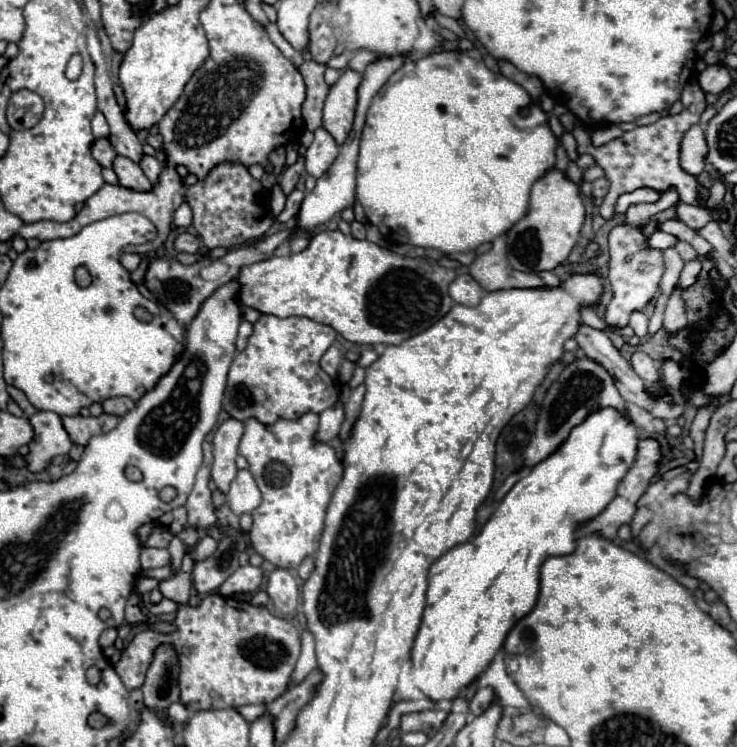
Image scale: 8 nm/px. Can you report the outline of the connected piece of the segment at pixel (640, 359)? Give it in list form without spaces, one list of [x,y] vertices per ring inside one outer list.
[[[633,353],[633,359],[631,359],[631,365],[635,369],[635,373],[647,383],[647,385],[653,385],[653,383],[661,383],[661,369],[659,369],[659,363],[653,361],[649,355],[645,353]]]

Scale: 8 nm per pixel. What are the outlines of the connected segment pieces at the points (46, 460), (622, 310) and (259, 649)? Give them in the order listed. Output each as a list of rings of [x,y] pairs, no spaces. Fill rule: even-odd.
[[[39,411],[29,417],[35,437],[29,443],[29,453],[23,457],[31,473],[45,471],[55,455],[67,455],[73,447],[69,435],[61,425],[61,417],[51,411]]]
[[[671,189],[671,193],[663,193],[659,197],[659,201],[655,203],[637,203],[631,205],[625,213],[625,223],[617,225],[611,233],[609,233],[609,281],[613,285],[613,299],[605,309],[605,325],[611,329],[617,327],[627,327],[629,325],[629,315],[631,311],[645,307],[657,293],[661,275],[665,273],[665,263],[663,263],[663,253],[649,249],[647,247],[647,239],[641,233],[641,225],[645,225],[649,221],[649,217],[653,217],[655,213],[661,213],[673,205],[677,205],[679,195]]]
[[[184,545],[184,557],[179,575],[161,581],[159,589],[163,597],[175,601],[179,605],[177,617],[175,617],[175,631],[173,633],[159,633],[153,629],[141,631],[135,635],[135,639],[123,649],[121,659],[115,663],[115,671],[121,677],[123,685],[127,689],[139,689],[145,681],[147,669],[153,663],[155,649],[159,645],[173,645],[179,655],[179,689],[181,689],[181,703],[191,711],[201,709],[225,709],[225,707],[243,707],[243,705],[267,705],[275,697],[283,695],[287,691],[287,683],[291,677],[291,671],[299,659],[301,653],[301,635],[297,627],[281,617],[275,617],[267,611],[267,607],[255,607],[247,601],[237,601],[233,597],[223,597],[219,593],[205,595],[197,607],[189,605],[191,597],[190,574],[194,562],[190,558],[191,547]]]

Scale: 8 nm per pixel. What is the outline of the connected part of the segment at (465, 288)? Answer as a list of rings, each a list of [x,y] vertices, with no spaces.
[[[463,273],[449,285],[449,295],[453,297],[455,303],[471,307],[481,301],[483,289],[479,287],[477,281],[473,281],[473,277],[469,273]]]

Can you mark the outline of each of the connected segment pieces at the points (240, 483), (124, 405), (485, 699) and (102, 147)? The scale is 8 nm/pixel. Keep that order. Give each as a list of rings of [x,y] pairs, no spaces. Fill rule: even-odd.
[[[241,469],[231,483],[231,489],[227,493],[227,503],[235,515],[251,513],[261,501],[261,493],[255,485],[255,479],[251,477],[249,469]]]
[[[113,397],[113,399],[103,401],[103,409],[107,415],[125,417],[131,409],[135,409],[135,403],[129,397]]]
[[[491,687],[477,689],[475,697],[473,697],[473,699],[471,699],[471,703],[469,703],[469,709],[471,709],[471,713],[473,713],[473,715],[481,715],[483,711],[487,711],[487,709],[491,707],[493,699],[495,699],[495,691],[493,691]]]
[[[101,137],[101,139],[95,139],[93,145],[91,145],[91,153],[95,157],[95,161],[101,165],[101,167],[113,167],[113,161],[117,157],[109,137]]]

